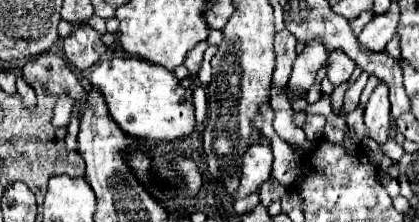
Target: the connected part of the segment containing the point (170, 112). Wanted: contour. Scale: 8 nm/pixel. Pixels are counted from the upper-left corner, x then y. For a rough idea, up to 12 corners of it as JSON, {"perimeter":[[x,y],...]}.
{"perimeter":[[106,59],[90,83],[128,135],[196,129],[192,93],[160,65]]}

